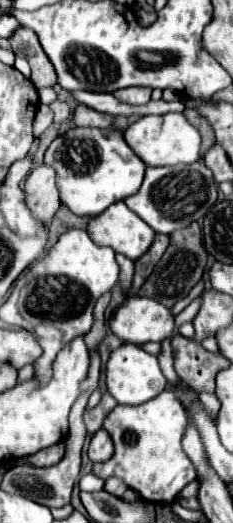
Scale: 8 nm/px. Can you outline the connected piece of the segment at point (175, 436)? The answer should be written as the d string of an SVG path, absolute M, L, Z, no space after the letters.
M170 389L136 407L116 405L102 423L102 429L112 437L114 455L110 461L94 465L94 473L102 479L120 477L144 501L172 503L178 493L196 479L196 469L182 449L186 425L186 409Z

